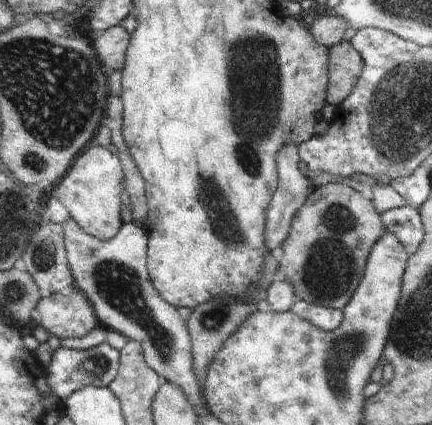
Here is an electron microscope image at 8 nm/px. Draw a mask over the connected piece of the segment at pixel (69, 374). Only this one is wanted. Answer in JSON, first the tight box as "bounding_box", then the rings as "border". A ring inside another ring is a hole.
{"bounding_box":[48,342,122,400],"border":[[[108,342],[88,350],[61,347],[56,350],[52,367],[48,368],[49,383],[52,389],[56,389],[56,395],[64,400],[70,399],[76,391],[82,391],[84,387],[110,388],[120,375],[122,356],[121,351]]]}

